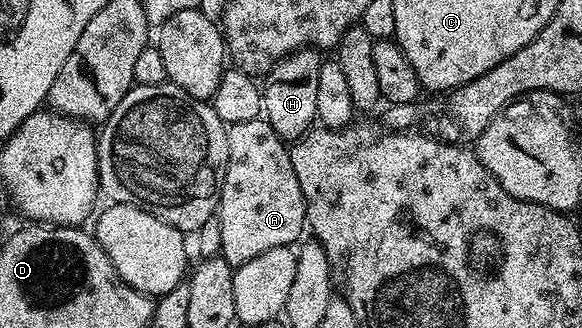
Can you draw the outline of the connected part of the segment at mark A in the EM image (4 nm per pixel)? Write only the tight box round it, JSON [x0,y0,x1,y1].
[219,117,306,268]

